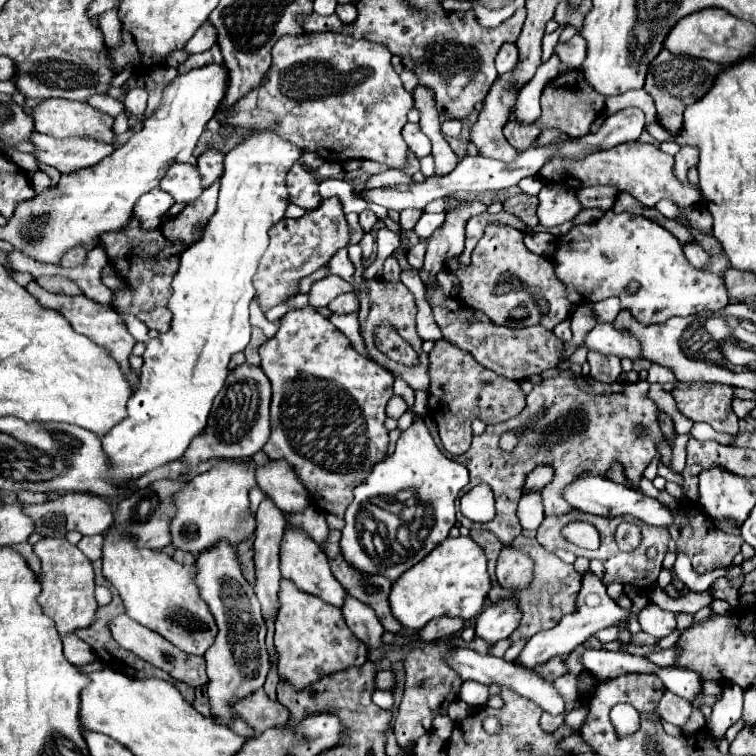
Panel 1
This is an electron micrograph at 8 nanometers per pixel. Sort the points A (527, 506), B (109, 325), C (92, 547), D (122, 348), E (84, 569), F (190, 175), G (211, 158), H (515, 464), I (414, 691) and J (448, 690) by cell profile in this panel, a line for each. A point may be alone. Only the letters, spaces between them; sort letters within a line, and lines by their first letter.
A
B D
C
E
F
G
H
I J

